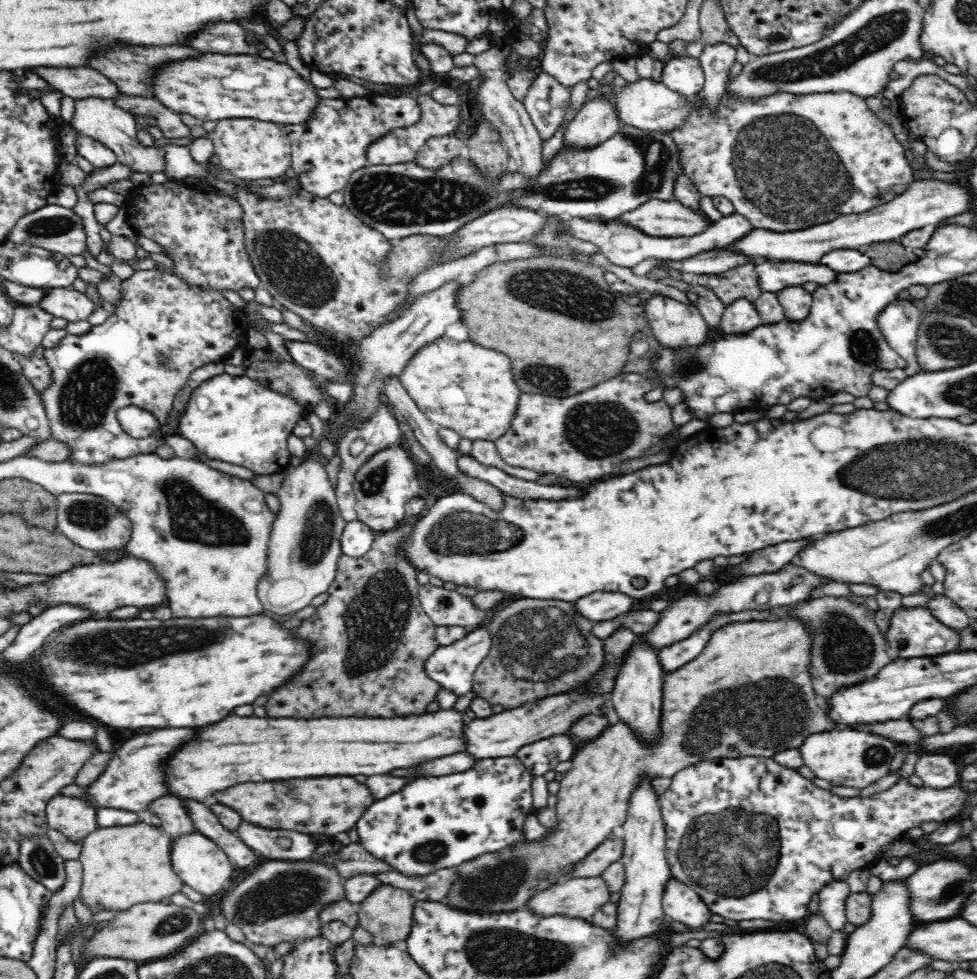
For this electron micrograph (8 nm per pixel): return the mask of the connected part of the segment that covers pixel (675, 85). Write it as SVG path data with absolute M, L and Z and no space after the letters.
M686 54L684 57L669 59L663 67L661 82L668 89L686 98L702 94L706 75L699 59Z

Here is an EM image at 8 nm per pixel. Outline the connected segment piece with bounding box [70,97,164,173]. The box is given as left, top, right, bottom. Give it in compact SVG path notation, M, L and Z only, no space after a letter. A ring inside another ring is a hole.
M88 97L75 99L75 110L70 124L82 133L94 140L106 145L117 156L117 161L126 164L135 172L160 172L164 170L163 150L160 153L153 153L151 147L145 147L136 139L136 121L134 115L126 112L116 104L115 99Z

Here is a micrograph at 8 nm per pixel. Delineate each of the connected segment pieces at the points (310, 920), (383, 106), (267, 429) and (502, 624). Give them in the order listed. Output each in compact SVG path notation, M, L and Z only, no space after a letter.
M264 860L261 864L255 865L244 880L236 887L232 887L227 893L228 896L222 900L221 912L230 924L236 924L243 932L244 944L260 944L270 947L279 942L292 942L321 936L320 921L318 921L318 910L326 902L343 900L345 891L338 871L330 865L314 863L314 861L272 861Z
M369 92L362 98L318 98L312 116L304 124L282 126L282 130L290 130L287 136L291 140L291 166L301 184L301 188L319 196L328 198L332 192L341 191L347 185L353 172L367 166L366 152L368 146L380 136L384 136L392 128L412 126L420 120L420 107L416 98L388 97Z
M224 372L206 381L202 381L202 383L199 386L192 389L192 392L190 394L190 399L187 403L188 405L184 408L184 410L182 410L180 416L177 417L177 425L176 425L177 428L174 434L178 434L179 436L187 438L188 440L190 440L190 442L192 442L192 444L196 448L196 454L197 454L196 456L198 456L198 459L200 459L200 456L204 454L206 458L212 458L212 460L204 460L207 461L208 463L218 460L218 461L226 462L229 465L238 464L238 466L243 466L249 468L250 470L253 470L255 474L258 475L273 475L276 473L284 474L287 468L290 466L290 456L292 454L289 451L289 448L287 447L288 446L287 438L288 436L290 436L290 434L293 433L292 430L296 422L302 419L304 414L307 412L306 408L299 406L297 402L295 402L294 400L287 398L282 393L278 393L276 391L264 388L262 385L259 384L258 381L252 380L248 375L234 376Z
M555 598L502 600L489 611L488 618L480 625L490 632L492 644L486 658L475 670L471 692L491 705L500 704L505 711L582 688L600 670L604 660L603 639L592 634L594 623L577 612L576 601Z

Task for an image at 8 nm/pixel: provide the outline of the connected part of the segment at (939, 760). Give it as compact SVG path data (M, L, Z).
M934 752L922 756L916 764L916 776L924 781L927 789L949 789L959 782L958 764L948 756L937 755Z

